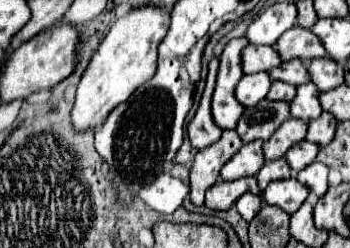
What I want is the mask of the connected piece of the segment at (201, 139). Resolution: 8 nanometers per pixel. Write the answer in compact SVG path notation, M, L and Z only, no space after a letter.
M213 58L209 62L209 74L207 74L207 86L201 98L201 104L195 112L195 118L189 122L187 134L191 140L191 146L201 150L211 146L213 142L217 142L223 134L223 130L215 124L213 116L211 116L211 96L213 96L213 88L215 88L215 78L219 72L219 58Z

